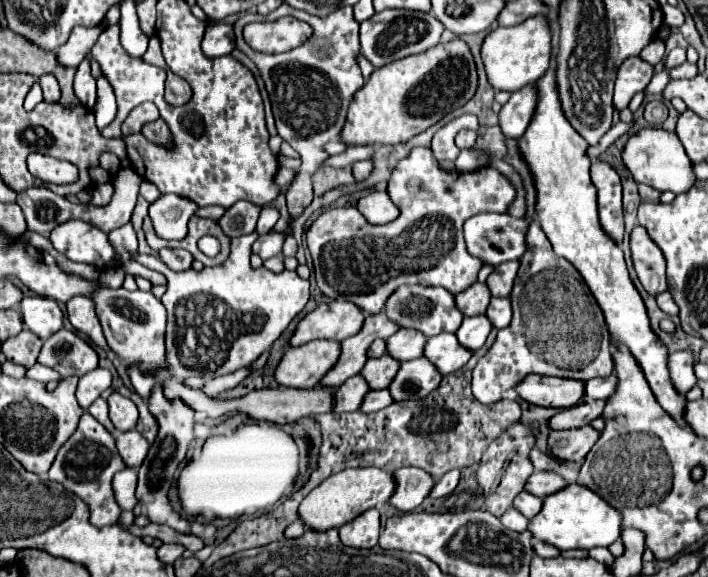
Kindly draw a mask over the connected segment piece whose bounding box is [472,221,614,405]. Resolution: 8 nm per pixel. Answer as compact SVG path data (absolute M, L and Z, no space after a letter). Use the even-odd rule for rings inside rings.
M530 221L530 227L528 227L528 231L526 231L526 245L528 245L528 247L526 247L526 253L520 257L520 269L518 269L518 275L516 275L516 281L514 281L514 289L512 289L512 293L510 293L512 311L514 311L512 323L510 323L506 329L498 331L496 341L492 343L492 347L488 349L488 353L478 359L478 363L476 363L474 371L472 371L472 393L474 393L474 397L476 397L480 403L486 403L486 405L502 399L500 393L512 389L512 387L514 387L518 381L522 381L528 373L540 373L540 375L554 375L554 377L566 377L566 379L586 381L586 379L592 379L594 377L608 377L608 375L612 373L612 369L614 369L614 365L612 365L611 335L609 333L604 333L604 337L602 337L602 341L600 341L600 351L596 353L594 363L580 363L580 367L576 367L576 369L562 369L562 367L556 367L556 365L548 365L548 361L544 361L542 355L536 351L536 339L544 339L544 335L542 335L542 331L538 329L540 323L538 323L538 321L534 323L534 315L536 315L536 319L538 319L538 313L542 313L542 319L544 319L544 313L548 313L548 309L562 309L560 303L554 305L554 289L574 289L574 287L580 287L580 289L584 287L584 289L586 289L586 285L584 285L580 273L576 271L576 267L570 265L570 261L564 261L562 257L556 257L556 253L552 253L552 245L550 245L550 241L546 239L544 231L540 229L538 221Z

